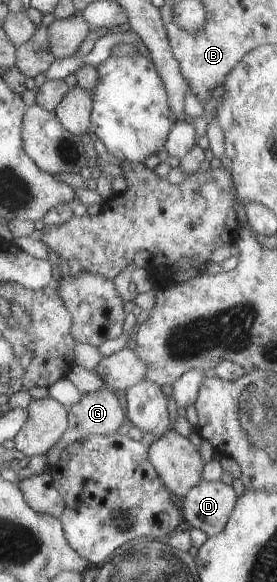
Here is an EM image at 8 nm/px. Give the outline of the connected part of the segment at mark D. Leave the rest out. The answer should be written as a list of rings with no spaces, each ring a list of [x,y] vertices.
[[[200,480],[181,500],[181,518],[207,536],[221,532],[236,503],[232,487],[220,480]]]

